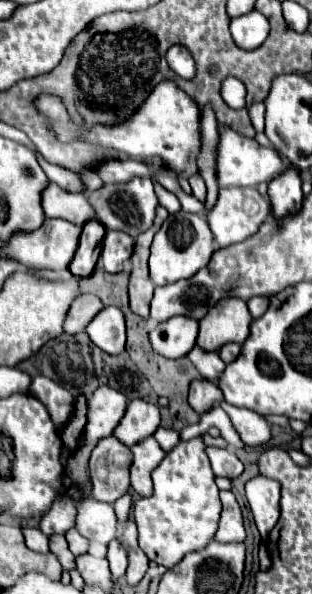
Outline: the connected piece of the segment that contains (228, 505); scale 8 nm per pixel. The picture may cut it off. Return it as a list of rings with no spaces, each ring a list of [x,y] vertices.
[[[222,490],[220,500],[222,500],[222,514],[220,514],[218,532],[214,538],[220,542],[244,542],[246,532],[242,524],[242,512],[232,490]]]

